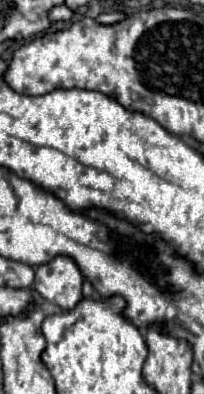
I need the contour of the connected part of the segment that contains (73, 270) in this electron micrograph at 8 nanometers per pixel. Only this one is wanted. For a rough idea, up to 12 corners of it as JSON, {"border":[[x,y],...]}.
{"border":[[58,255],[36,269],[34,287],[70,309],[82,299],[82,273]]}

